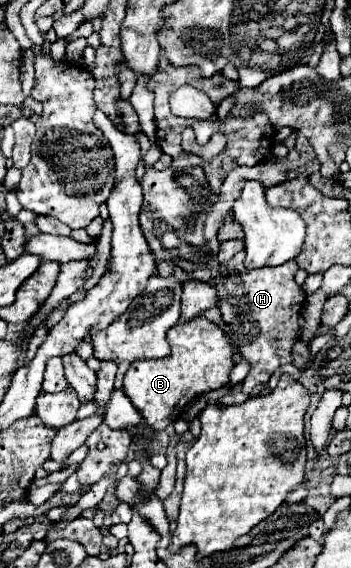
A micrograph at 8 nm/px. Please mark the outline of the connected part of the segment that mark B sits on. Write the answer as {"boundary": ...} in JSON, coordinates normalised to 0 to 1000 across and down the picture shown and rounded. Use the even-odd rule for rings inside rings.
{"boundary":[[[581,556],[490,574],[479,581],[479,602],[490,609],[479,630],[387,634],[353,662],[353,690],[416,736],[416,746],[439,757],[467,757],[479,746],[507,739],[530,715],[575,690],[632,683],[655,669],[655,651],[667,644],[667,620],[644,585]]]}

